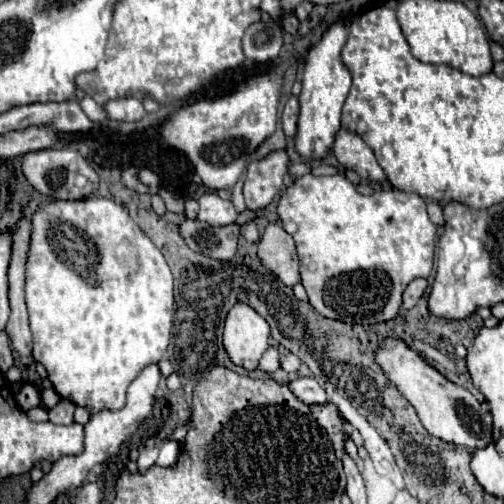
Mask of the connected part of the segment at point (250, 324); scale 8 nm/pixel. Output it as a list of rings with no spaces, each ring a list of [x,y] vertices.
[[[235,304],[225,320],[223,346],[233,364],[255,370],[269,348],[269,324],[247,304]]]

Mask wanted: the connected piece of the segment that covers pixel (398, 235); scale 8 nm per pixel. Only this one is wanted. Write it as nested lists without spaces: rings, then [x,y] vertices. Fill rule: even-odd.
[[[305,174],[285,190],[279,200],[277,214],[285,232],[295,240],[301,282],[307,290],[309,304],[313,304],[313,308],[325,318],[365,326],[391,320],[401,308],[401,294],[407,284],[415,278],[429,276],[433,270],[433,246],[437,228],[427,216],[425,200],[413,192],[389,188],[377,190],[371,196],[363,196],[343,174]]]

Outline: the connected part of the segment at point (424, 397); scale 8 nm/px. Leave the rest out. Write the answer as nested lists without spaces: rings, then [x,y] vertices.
[[[385,338],[375,350],[375,362],[381,366],[387,380],[411,402],[421,424],[431,436],[445,442],[467,446],[469,450],[491,444],[491,412],[481,408],[481,402],[463,386],[455,386],[439,370],[435,370],[419,352],[411,350],[401,338]]]

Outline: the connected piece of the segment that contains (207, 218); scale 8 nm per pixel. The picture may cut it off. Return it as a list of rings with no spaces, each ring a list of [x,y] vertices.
[[[209,192],[199,198],[199,216],[197,218],[211,226],[225,226],[225,224],[235,222],[237,210],[231,204],[231,200],[223,200],[217,194]]]

